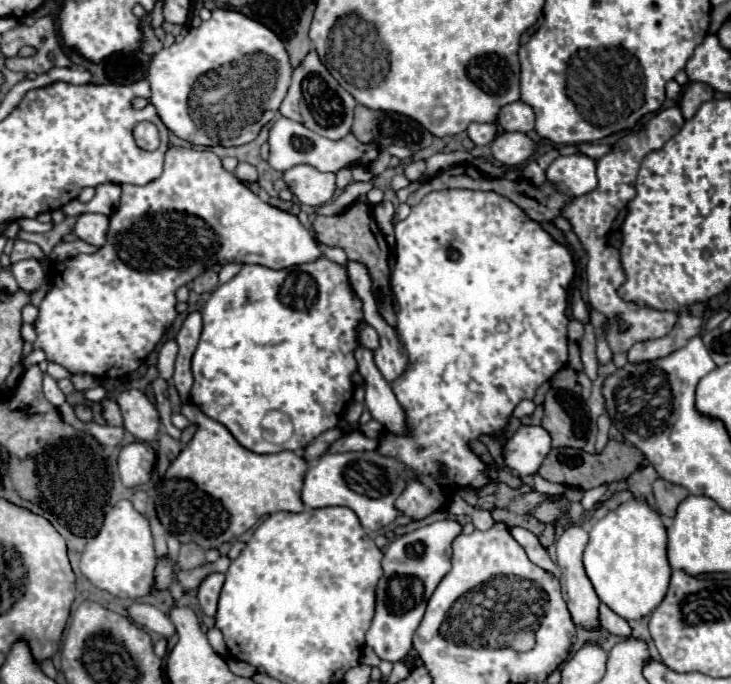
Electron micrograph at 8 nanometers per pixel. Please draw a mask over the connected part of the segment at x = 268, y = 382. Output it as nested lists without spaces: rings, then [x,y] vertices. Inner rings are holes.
[[[319,256],[315,262],[307,262],[307,264],[299,264],[299,266],[293,266],[293,268],[285,268],[285,270],[271,270],[271,268],[265,268],[265,266],[255,266],[255,264],[243,264],[241,272],[231,278],[229,282],[225,284],[219,284],[217,290],[209,296],[207,304],[203,306],[201,310],[201,316],[203,316],[203,332],[201,332],[201,340],[199,340],[199,346],[193,354],[193,376],[195,376],[195,382],[193,382],[193,388],[191,388],[191,402],[209,418],[221,422],[233,436],[235,440],[245,446],[247,450],[255,452],[255,454],[275,454],[275,452],[281,452],[281,450],[293,450],[297,452],[299,448],[303,450],[313,438],[317,438],[321,432],[329,430],[329,428],[335,428],[337,422],[339,422],[339,414],[345,410],[345,406],[351,402],[353,398],[353,374],[357,372],[357,360],[355,360],[355,348],[357,348],[357,340],[359,340],[359,332],[363,330],[365,322],[363,322],[363,304],[361,304],[361,298],[353,292],[351,288],[351,282],[349,282],[349,276],[347,276],[347,268],[337,264],[337,262],[331,262],[329,258],[325,256]],[[271,410],[279,410],[283,414],[287,414],[291,420],[293,420],[293,426],[295,426],[295,432],[291,436],[291,440],[287,440],[285,444],[271,444],[267,440],[263,440],[263,434],[261,434],[261,420],[267,412]]]

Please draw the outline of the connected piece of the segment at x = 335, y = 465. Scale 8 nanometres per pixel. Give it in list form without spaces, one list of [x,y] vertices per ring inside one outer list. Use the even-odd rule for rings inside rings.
[[[375,450],[323,454],[305,474],[301,500],[309,508],[347,506],[359,516],[365,530],[379,530],[399,516],[393,502],[403,492],[407,476],[409,470],[401,462],[381,456]]]

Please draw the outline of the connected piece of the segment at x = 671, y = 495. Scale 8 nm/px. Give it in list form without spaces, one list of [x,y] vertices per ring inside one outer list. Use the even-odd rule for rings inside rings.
[[[659,478],[659,480],[653,482],[653,496],[655,496],[657,510],[659,510],[663,516],[673,518],[679,502],[681,502],[683,498],[687,498],[689,492],[687,492],[685,488],[677,488],[675,484],[669,484],[667,480]]]

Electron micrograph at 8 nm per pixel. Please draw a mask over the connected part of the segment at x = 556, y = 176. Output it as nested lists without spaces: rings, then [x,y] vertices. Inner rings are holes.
[[[559,156],[547,168],[547,180],[565,196],[583,196],[597,186],[595,160],[589,156]]]

